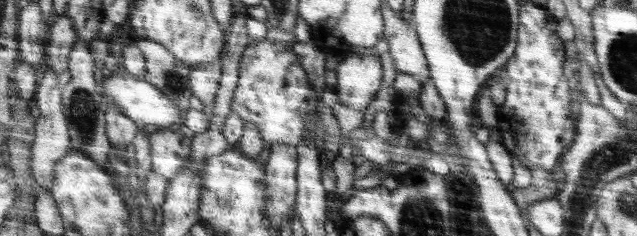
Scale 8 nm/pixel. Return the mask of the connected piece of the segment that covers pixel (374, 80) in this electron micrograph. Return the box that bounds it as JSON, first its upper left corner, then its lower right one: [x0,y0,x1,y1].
[330,53,383,113]

